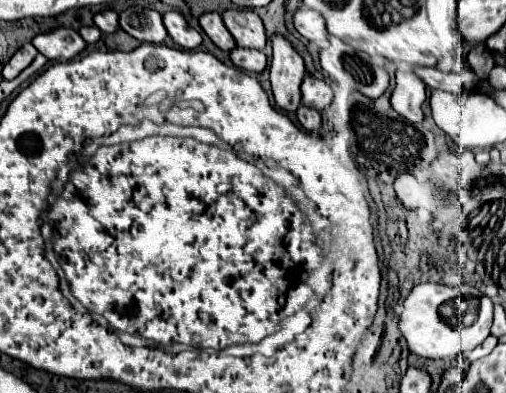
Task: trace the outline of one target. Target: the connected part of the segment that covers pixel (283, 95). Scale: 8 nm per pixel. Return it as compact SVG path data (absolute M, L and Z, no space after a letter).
M280 35L272 37L274 57L270 65L270 83L276 105L286 113L296 113L300 107L300 83L304 77L304 61L294 47Z

